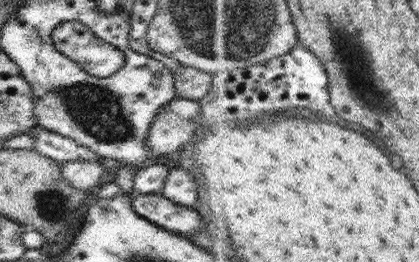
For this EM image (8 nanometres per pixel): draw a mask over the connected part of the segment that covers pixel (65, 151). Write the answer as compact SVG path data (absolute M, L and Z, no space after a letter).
M43 127L31 130L34 134L34 150L41 155L64 164L66 161L101 161L102 158L92 149L73 141L70 137L59 135Z

